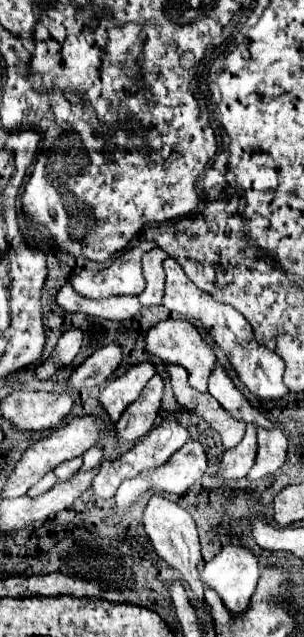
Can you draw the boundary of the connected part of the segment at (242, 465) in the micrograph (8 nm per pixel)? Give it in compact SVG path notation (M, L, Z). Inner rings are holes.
M247 425L247 433L239 445L233 449L227 449L219 463L219 479L241 479L249 473L249 469L255 463L255 451L257 451L257 433L255 425Z

